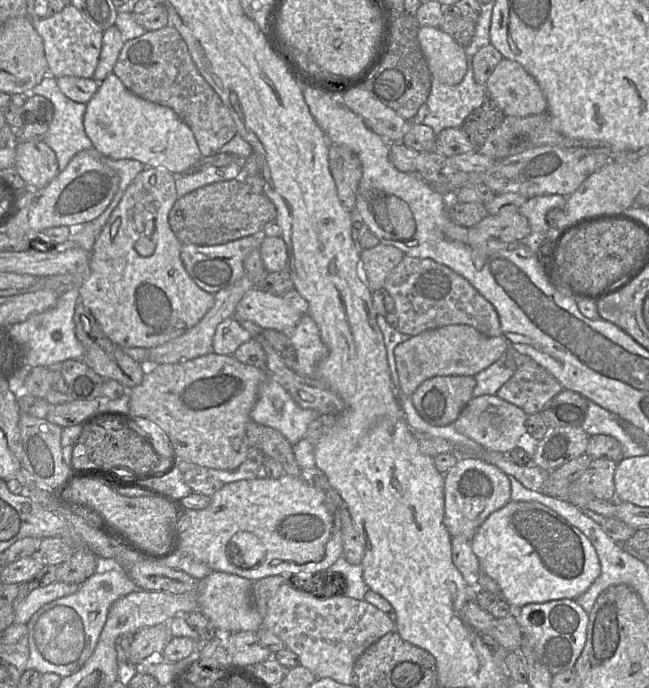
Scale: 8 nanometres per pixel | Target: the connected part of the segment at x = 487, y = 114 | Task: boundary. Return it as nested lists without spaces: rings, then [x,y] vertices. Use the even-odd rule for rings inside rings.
[[[488,98],[480,107],[469,113],[461,129],[466,133],[470,142],[479,148],[504,118],[503,111],[492,99]]]

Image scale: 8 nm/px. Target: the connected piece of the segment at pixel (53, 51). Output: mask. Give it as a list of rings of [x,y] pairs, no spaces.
[[[72,3],[48,18],[32,22],[43,40],[50,74],[56,78],[61,76],[93,78],[102,48],[104,31],[100,27],[91,24]]]

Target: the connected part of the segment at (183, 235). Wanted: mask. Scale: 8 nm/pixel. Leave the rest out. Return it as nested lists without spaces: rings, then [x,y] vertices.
[[[241,177],[211,183],[179,197],[169,212],[169,224],[182,243],[211,246],[263,234],[264,228],[269,223],[276,221],[276,216],[277,210],[273,202],[263,192],[254,193]]]

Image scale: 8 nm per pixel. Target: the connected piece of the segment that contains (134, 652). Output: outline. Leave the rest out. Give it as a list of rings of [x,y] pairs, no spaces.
[[[168,623],[144,627],[132,636],[127,663],[139,664],[143,659],[153,654],[161,654],[172,639]]]

